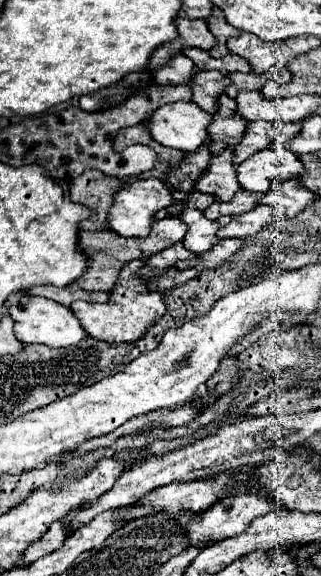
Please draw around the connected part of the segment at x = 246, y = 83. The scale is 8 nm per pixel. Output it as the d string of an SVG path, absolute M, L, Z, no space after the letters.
M228 73L226 75L232 83L224 89L224 93L228 97L236 97L238 91L242 89L248 89L248 91L260 91L266 82L266 79L261 78L259 75L254 75L254 73Z

